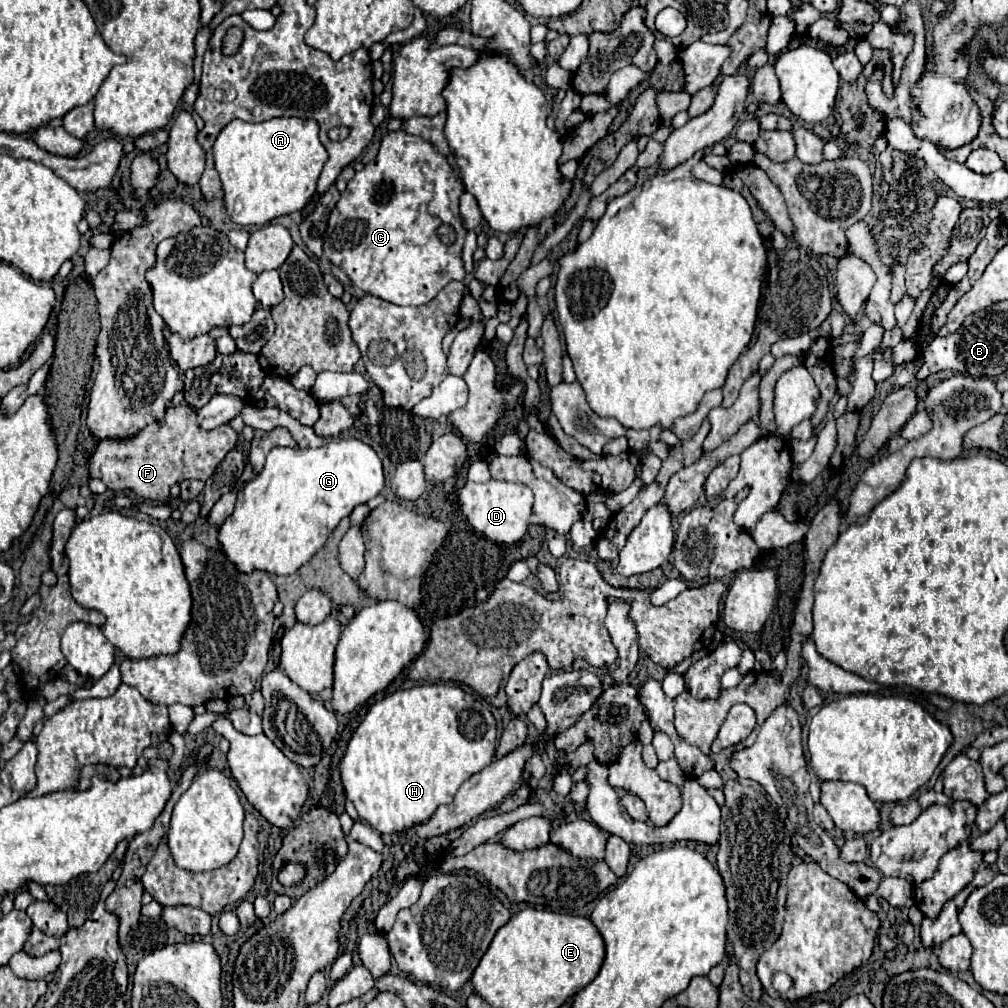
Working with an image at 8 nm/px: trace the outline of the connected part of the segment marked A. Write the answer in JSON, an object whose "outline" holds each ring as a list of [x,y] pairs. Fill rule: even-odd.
{"outline":[[[272,118],[260,124],[232,120],[214,142],[214,164],[222,180],[224,204],[230,218],[242,226],[264,226],[284,214],[300,212],[316,192],[318,176],[328,160],[328,152],[318,140],[318,122],[304,118]]]}

